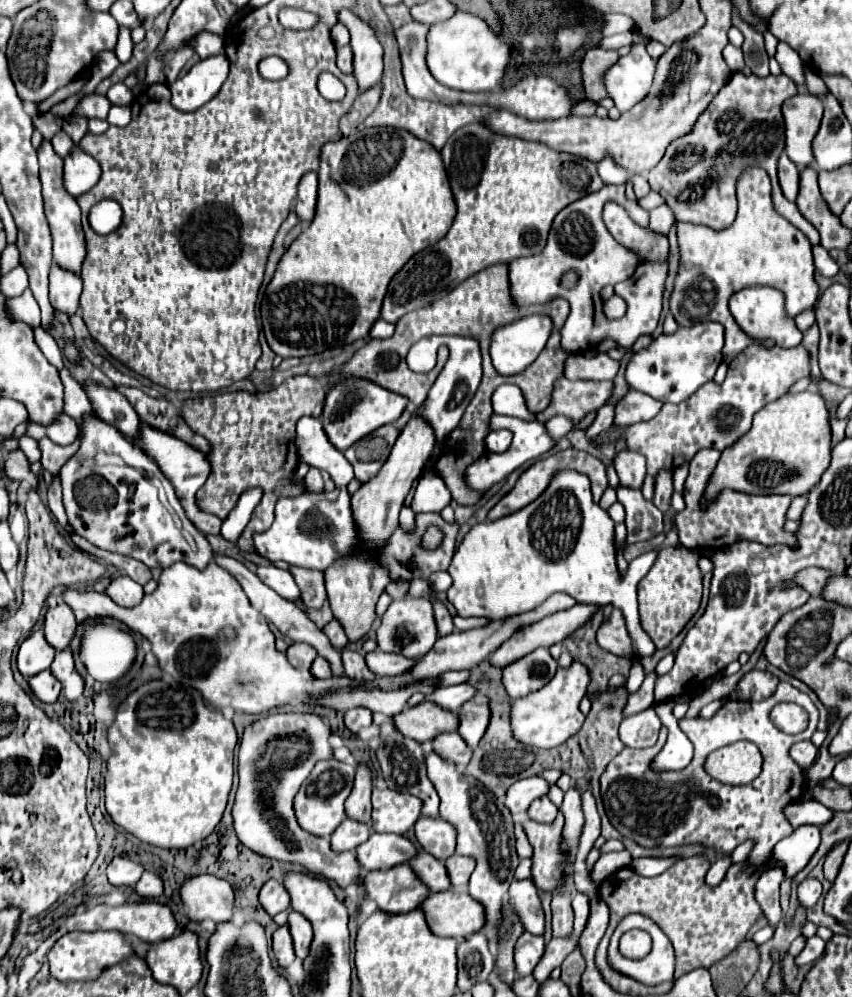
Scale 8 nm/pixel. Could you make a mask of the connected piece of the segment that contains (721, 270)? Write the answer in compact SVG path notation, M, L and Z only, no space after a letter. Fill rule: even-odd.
M747 167L737 177L737 201L737 219L727 229L715 231L705 225L677 223L681 269L669 303L673 317L683 327L691 327L701 321L719 321L725 327L725 363L729 363L747 345L755 343L741 331L741 327L737 327L733 315L729 313L727 303L735 291L753 285L779 289L785 293L787 313L793 317L815 307L819 297L811 243L801 231L797 231L797 227L777 215L771 201L771 181L765 169Z

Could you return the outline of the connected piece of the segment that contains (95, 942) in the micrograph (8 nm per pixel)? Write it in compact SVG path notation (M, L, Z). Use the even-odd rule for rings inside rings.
M73 931L63 935L47 953L47 961L51 965L51 975L59 981L91 981L97 979L107 967L123 961L133 953L131 945L117 931L95 931L83 933Z

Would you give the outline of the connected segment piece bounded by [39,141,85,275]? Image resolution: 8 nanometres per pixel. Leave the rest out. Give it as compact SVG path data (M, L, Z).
M43 141L39 149L39 165L41 165L45 215L53 235L53 263L65 271L73 271L75 275L79 275L81 263L85 259L85 235L81 229L81 211L77 207L77 201L63 189L63 159L57 159L57 153L47 141Z

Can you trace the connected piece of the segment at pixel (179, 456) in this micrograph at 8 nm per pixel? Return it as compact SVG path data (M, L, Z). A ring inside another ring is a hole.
M141 421L141 435L137 435L137 439L133 439L133 443L137 447L141 447L155 463L157 467L163 471L163 475L171 481L171 485L175 487L175 493L177 493L177 499L181 503L181 507L185 509L185 515L187 519L199 529L203 531L203 535L219 535L222 520L215 515L211 515L202 512L196 505L195 493L199 487L203 487L203 483L207 481L209 477L209 461L207 461L207 455L197 451L195 447L189 447L189 443L177 439L175 435L169 435L165 431L159 431L155 427L149 427L149 423Z

